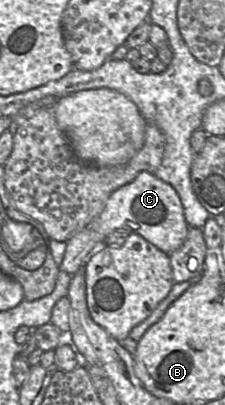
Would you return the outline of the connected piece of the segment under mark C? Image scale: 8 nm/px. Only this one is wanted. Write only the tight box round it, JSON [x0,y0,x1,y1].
[60,172,189,276]

